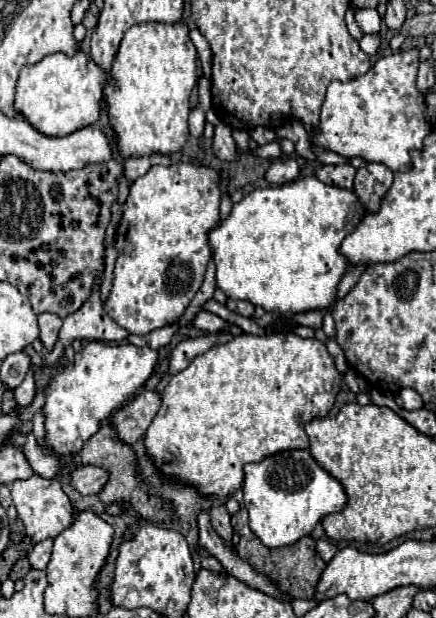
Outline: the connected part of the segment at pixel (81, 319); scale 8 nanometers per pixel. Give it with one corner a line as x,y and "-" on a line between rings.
99,285
91,289
89,299
71,315
63,319
63,325
59,329
59,339
53,347
53,351
47,351
43,355
43,365
53,367
63,357
65,349
75,341
123,341
129,333
103,311

